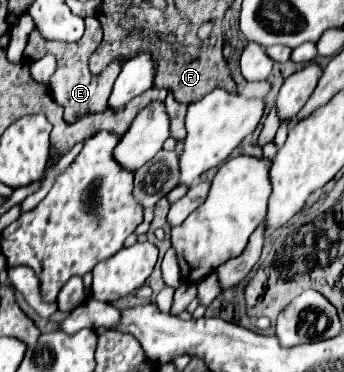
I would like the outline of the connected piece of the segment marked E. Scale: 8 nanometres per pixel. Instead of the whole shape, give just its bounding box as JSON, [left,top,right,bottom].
[23,16,121,124]

